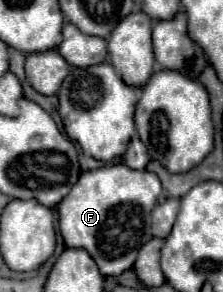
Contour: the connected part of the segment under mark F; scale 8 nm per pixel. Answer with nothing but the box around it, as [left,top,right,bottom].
[59,164,161,276]

